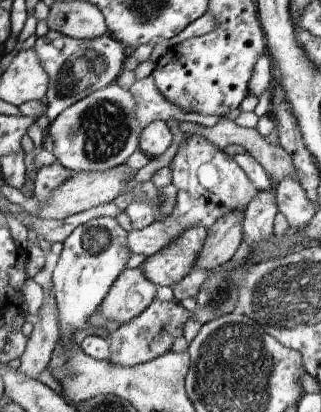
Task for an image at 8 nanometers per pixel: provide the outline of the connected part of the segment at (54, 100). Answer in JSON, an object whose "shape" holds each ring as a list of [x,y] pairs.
{"shape":[[[51,29],[46,36],[36,40],[34,53],[49,76],[50,88],[46,95],[45,112],[50,122],[76,102],[86,99],[89,94],[96,93],[100,88],[104,89],[104,86],[116,80],[122,70],[122,62],[125,62],[122,46],[109,34],[96,39],[72,39]]]}

